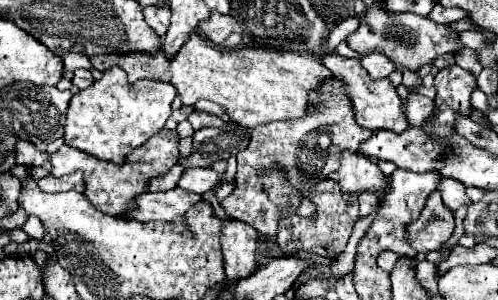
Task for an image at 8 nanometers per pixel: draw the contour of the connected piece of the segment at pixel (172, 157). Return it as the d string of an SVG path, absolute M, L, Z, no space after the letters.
M163 129L157 135L153 135L143 147L133 151L123 165L101 161L89 153L83 153L69 145L63 145L57 153L51 155L51 165L53 165L51 175L63 177L73 171L83 171L83 179L85 179L85 187L87 187L85 197L89 199L89 203L93 203L99 211L109 213L109 215L127 215L129 211L133 211L137 195L147 191L149 181L159 175L165 175L179 161L177 141L179 141L177 131Z

